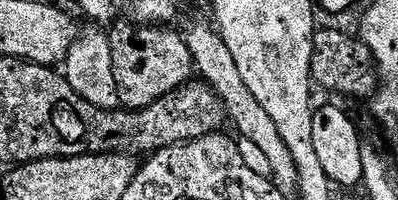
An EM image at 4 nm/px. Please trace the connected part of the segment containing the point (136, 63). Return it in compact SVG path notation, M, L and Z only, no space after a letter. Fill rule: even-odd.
M125 19L119 22L114 30L109 30L108 36L118 100L127 110L147 109L195 76L193 56L181 32L173 33L170 27L160 25L135 25Z

